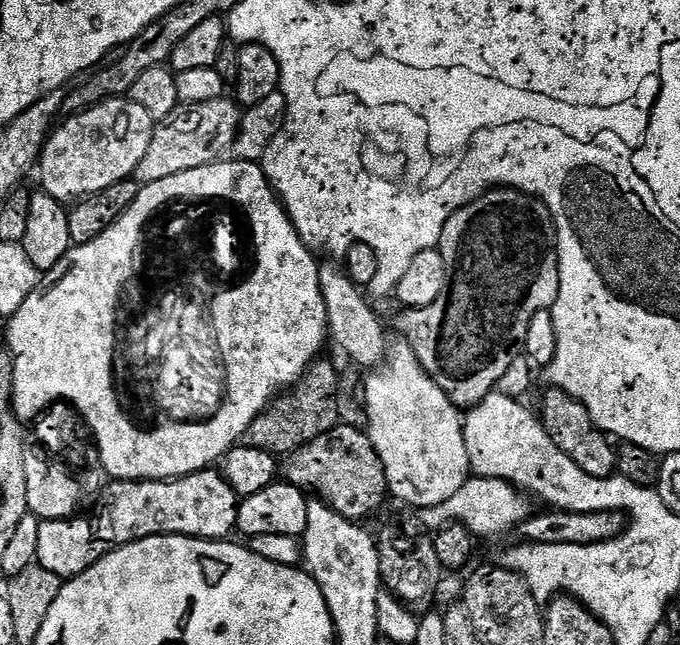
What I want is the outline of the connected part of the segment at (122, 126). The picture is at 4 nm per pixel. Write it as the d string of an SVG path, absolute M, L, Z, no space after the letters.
M134 98L94 104L76 116L68 116L65 121L45 140L38 157L39 187L65 206L129 179L146 150L150 150L154 118Z

